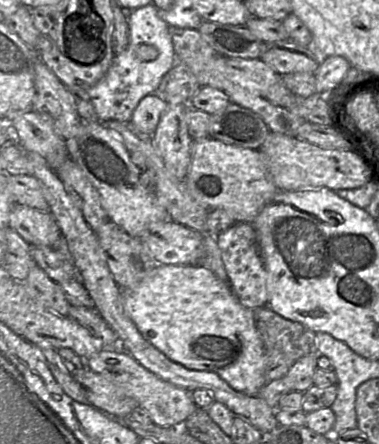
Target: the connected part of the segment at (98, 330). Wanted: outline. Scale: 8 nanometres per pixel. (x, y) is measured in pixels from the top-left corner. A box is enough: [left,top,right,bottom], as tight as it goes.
[68,305,122,350]

